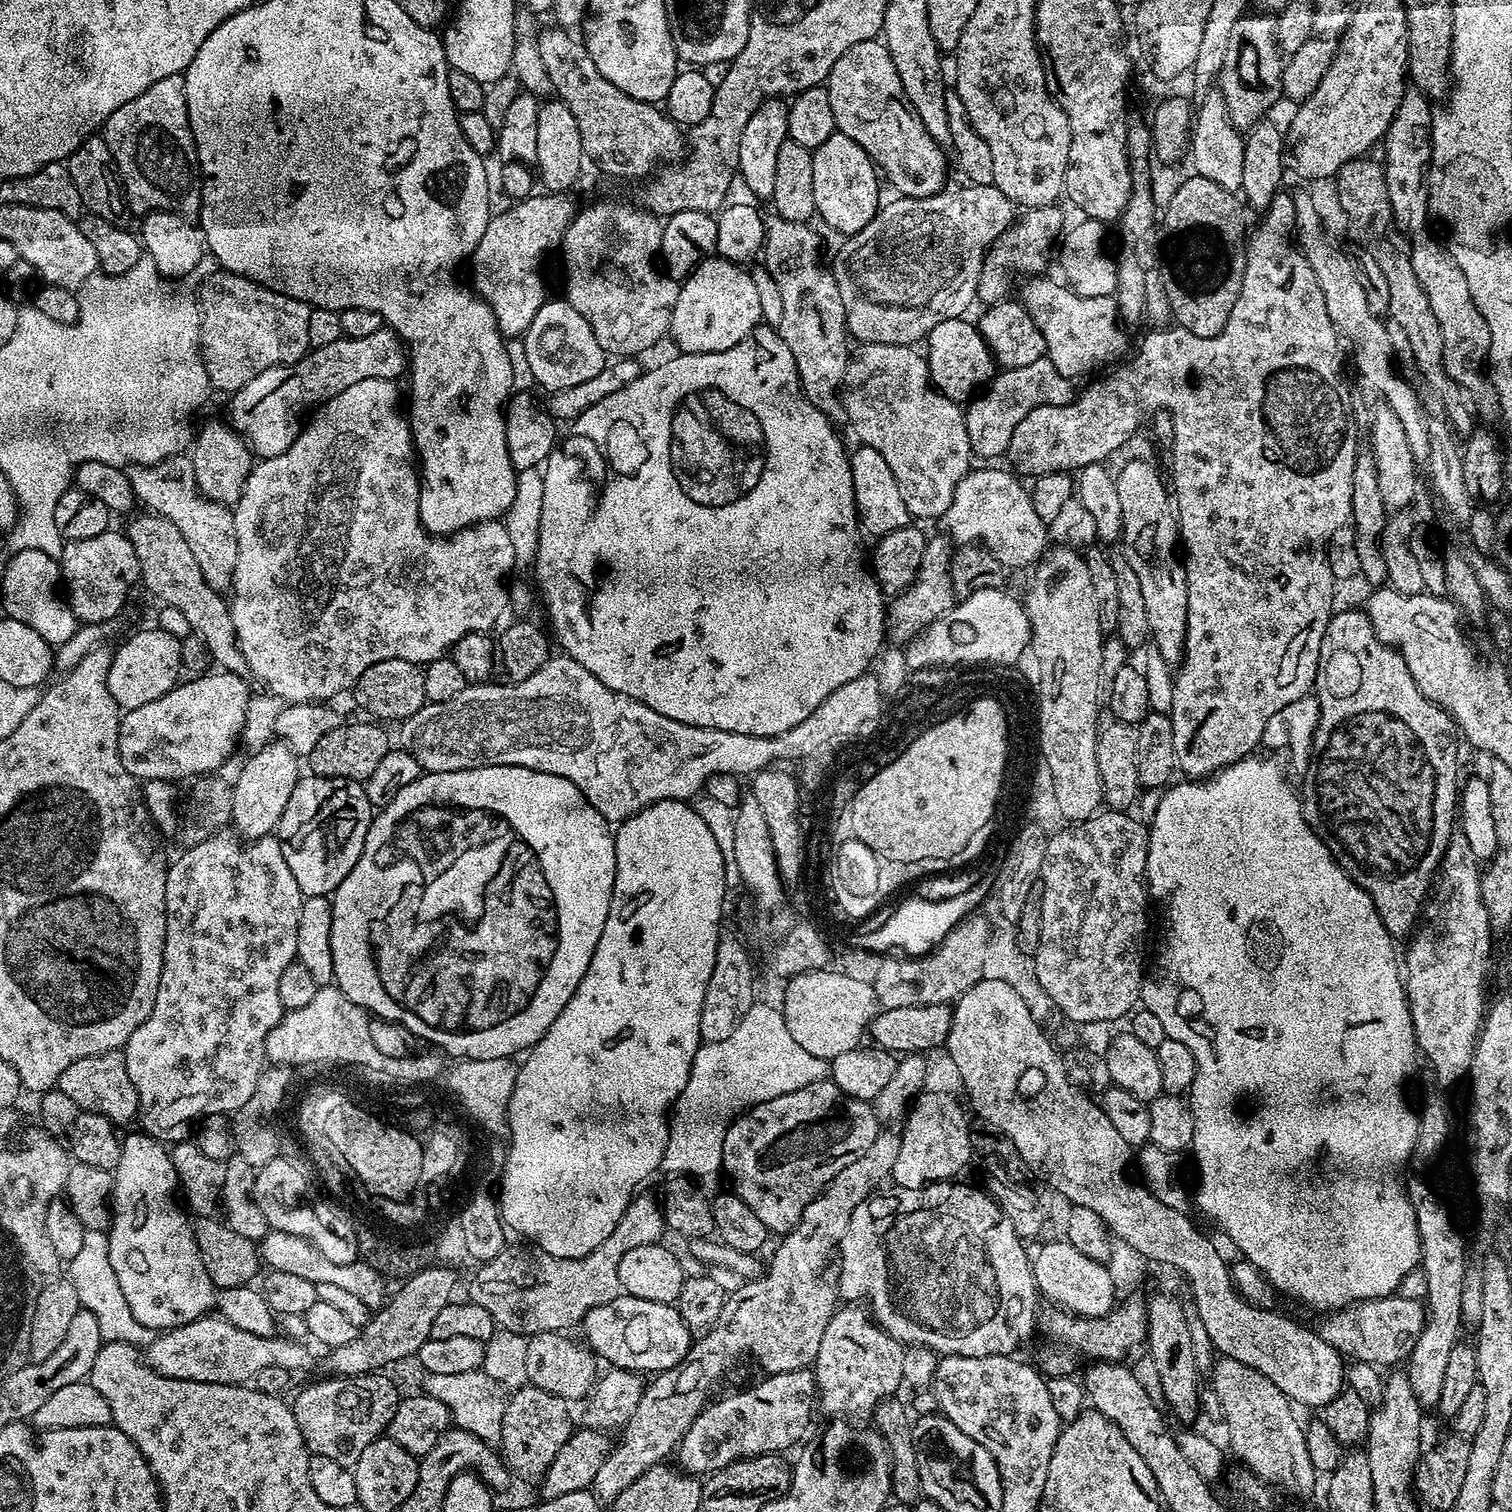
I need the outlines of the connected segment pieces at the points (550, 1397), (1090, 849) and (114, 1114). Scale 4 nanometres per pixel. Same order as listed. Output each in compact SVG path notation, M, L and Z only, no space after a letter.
M523 1387L507 1397L498 1444L502 1449L504 1462L512 1472L519 1479L521 1476L524 1480L536 1482L544 1477L564 1443L571 1438L574 1423L572 1424L572 1416L568 1413L569 1401L541 1388Z
M1100 810L1096 815L1089 816L1088 819L1079 822L1069 823L1068 828L1064 828L1061 832L1051 833L1048 836L1048 845L1046 846L1046 858L1042 858L1042 870L1040 871L1039 883L1043 884L1042 890L1042 942L1038 942L1038 954L1034 957L1034 964L1036 964L1036 980L1040 983L1040 988L1057 1004L1058 1007L1064 1011L1064 1016L1068 1020L1073 1020L1076 1026L1084 1023L1092 1022L1116 1022L1116 1020L1123 1021L1140 1004L1140 987L1144 984L1144 977L1146 975L1146 964L1144 968L1144 943L1148 940L1148 904L1150 905L1150 893L1148 891L1148 828L1143 819L1128 816L1127 811L1124 810Z
M123 1051L106 1054L90 1054L86 1058L78 1058L62 1070L59 1085L62 1094L66 1094L73 1102L78 1102L80 1111L102 1114L117 1126L133 1123L138 1110L138 1090L134 1090L134 1082L130 1082L130 1070L126 1070L126 1058Z

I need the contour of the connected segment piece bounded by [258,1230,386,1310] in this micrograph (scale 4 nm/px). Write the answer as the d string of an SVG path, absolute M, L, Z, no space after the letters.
M269 1230L258 1241L258 1247L261 1261L269 1269L295 1274L298 1277L306 1278L307 1281L316 1285L322 1282L334 1282L334 1286L344 1288L350 1294L358 1294L358 1298L362 1298L362 1302L366 1302L366 1306L370 1310L379 1309L385 1303L385 1277L375 1272L368 1263L339 1264L338 1262L330 1262L330 1258L326 1258L326 1254L322 1254L316 1246L306 1242L306 1238L298 1238L298 1234L286 1234L275 1230Z

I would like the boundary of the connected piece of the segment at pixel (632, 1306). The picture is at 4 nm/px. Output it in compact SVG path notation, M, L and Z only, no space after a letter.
M627 1294L615 1296L611 1304L594 1306L594 1310L585 1314L583 1328L583 1343L601 1361L609 1360L607 1363L613 1368L641 1374L665 1372L678 1366L692 1348L694 1339L676 1307L662 1302L646 1302L646 1298Z

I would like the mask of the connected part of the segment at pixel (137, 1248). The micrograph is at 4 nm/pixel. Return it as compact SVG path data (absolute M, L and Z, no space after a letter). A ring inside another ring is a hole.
M135 1131L129 1136L125 1135L120 1145L118 1166L112 1177L112 1227L107 1231L110 1266L114 1266L114 1278L118 1278L118 1286L122 1288L122 1295L130 1306L130 1314L134 1314L134 1318L138 1318L142 1326L167 1330L182 1326L186 1322L194 1322L215 1309L225 1320L238 1326L238 1330L247 1330L250 1334L259 1336L277 1335L277 1317L267 1304L262 1291L252 1286L222 1288L218 1291L202 1262L202 1254L198 1254L198 1246L192 1233L193 1221L188 1220L189 1213L178 1199L171 1151L147 1132Z

